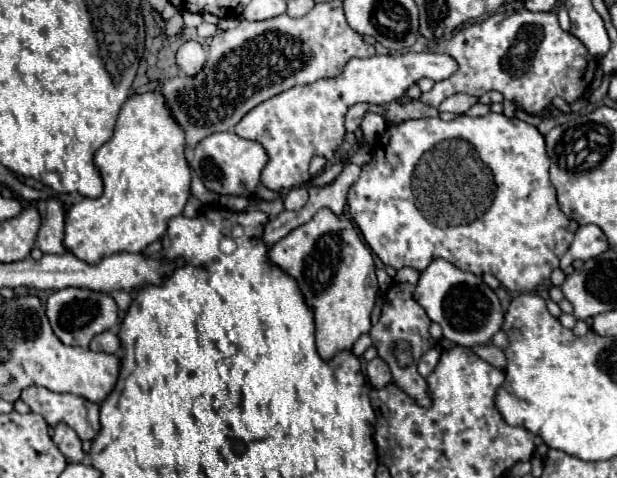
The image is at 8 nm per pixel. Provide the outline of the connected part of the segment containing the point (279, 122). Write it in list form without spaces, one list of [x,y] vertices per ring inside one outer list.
[[[406,53],[374,55],[348,61],[344,73],[332,79],[320,79],[312,85],[296,85],[276,97],[260,103],[236,125],[236,133],[264,145],[270,161],[262,171],[262,183],[272,191],[288,191],[310,179],[308,163],[314,155],[330,159],[344,137],[344,115],[354,103],[390,103],[406,93],[420,79],[448,79],[456,71],[456,61],[444,53]]]

